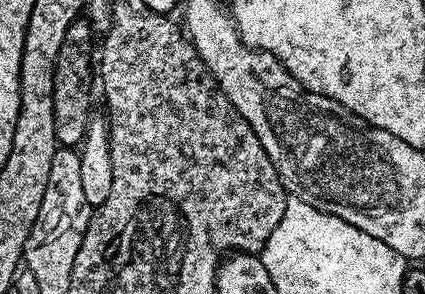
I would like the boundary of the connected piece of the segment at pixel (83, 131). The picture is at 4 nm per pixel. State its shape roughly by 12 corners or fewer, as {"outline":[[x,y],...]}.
{"outline":[[76,19],[54,69],[54,137],[79,148],[94,87],[94,32]]}

